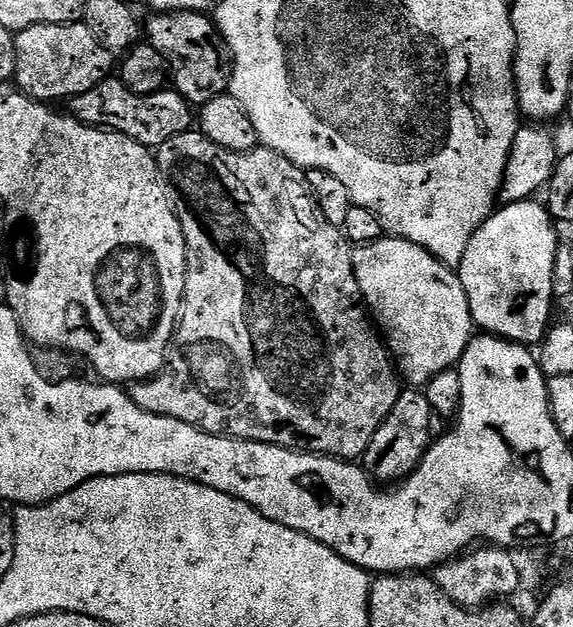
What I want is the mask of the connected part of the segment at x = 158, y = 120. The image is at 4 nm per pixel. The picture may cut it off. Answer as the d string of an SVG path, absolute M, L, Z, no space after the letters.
M109 77L86 93L71 98L68 106L69 114L84 125L118 131L151 149L164 145L164 141L172 141L172 137L189 131L192 127L192 104L180 97L180 93L163 89L156 93L137 95L127 89L118 77Z

